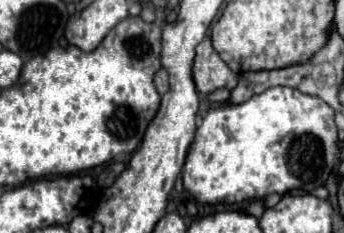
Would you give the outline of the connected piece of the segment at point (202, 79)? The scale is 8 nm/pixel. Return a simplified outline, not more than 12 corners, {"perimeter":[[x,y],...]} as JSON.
{"perimeter":[[197,46],[193,80],[201,94],[237,86],[237,74],[227,68],[211,46]]}

